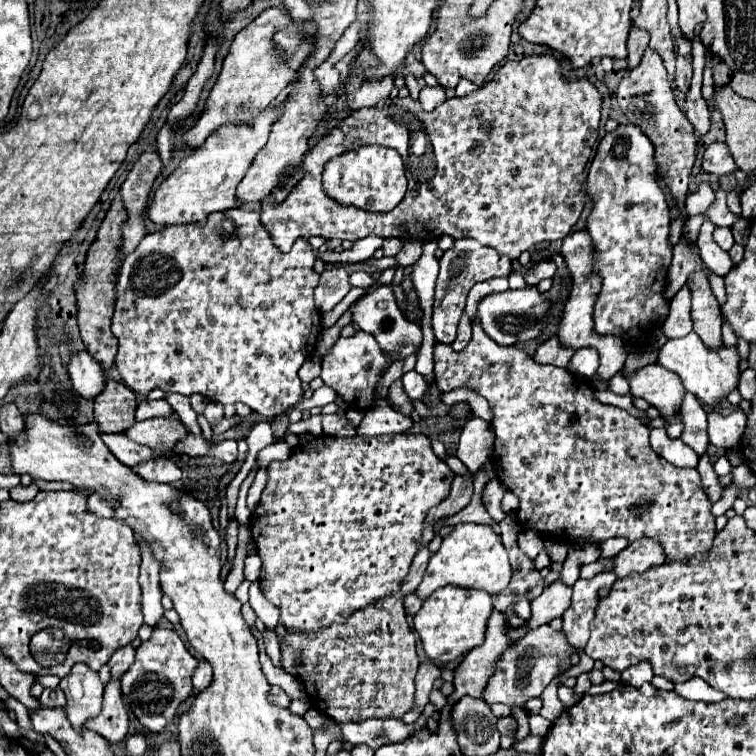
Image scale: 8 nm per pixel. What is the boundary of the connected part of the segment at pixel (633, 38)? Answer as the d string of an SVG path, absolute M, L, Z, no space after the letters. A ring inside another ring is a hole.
M632 29L630 31L630 35L628 35L628 57L626 57L628 69L632 69L632 67L636 67L640 63L642 55L644 55L644 51L648 47L648 39L650 39L648 33L642 31L642 29Z

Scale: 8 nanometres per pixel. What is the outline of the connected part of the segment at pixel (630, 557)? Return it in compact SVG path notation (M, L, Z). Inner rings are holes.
M644 539L644 541L636 541L630 543L626 549L622 549L616 557L614 557L614 575L618 579L624 579L628 575L634 573L646 573L654 563L664 563L664 551L658 543L654 543L652 539Z

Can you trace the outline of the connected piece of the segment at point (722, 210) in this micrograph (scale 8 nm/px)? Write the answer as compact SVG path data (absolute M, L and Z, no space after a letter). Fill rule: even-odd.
M722 189L716 191L716 201L712 205L712 209L706 215L714 225L718 227L732 227L738 221L738 215L734 215L728 207L726 207L726 193Z

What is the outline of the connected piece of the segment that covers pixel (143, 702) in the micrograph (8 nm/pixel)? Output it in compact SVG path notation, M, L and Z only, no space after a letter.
M156 627L152 637L136 649L136 659L130 669L122 675L122 695L130 705L138 721L148 731L164 731L166 725L174 719L178 707L192 695L192 673L196 671L198 661L190 655L184 641L174 629Z

